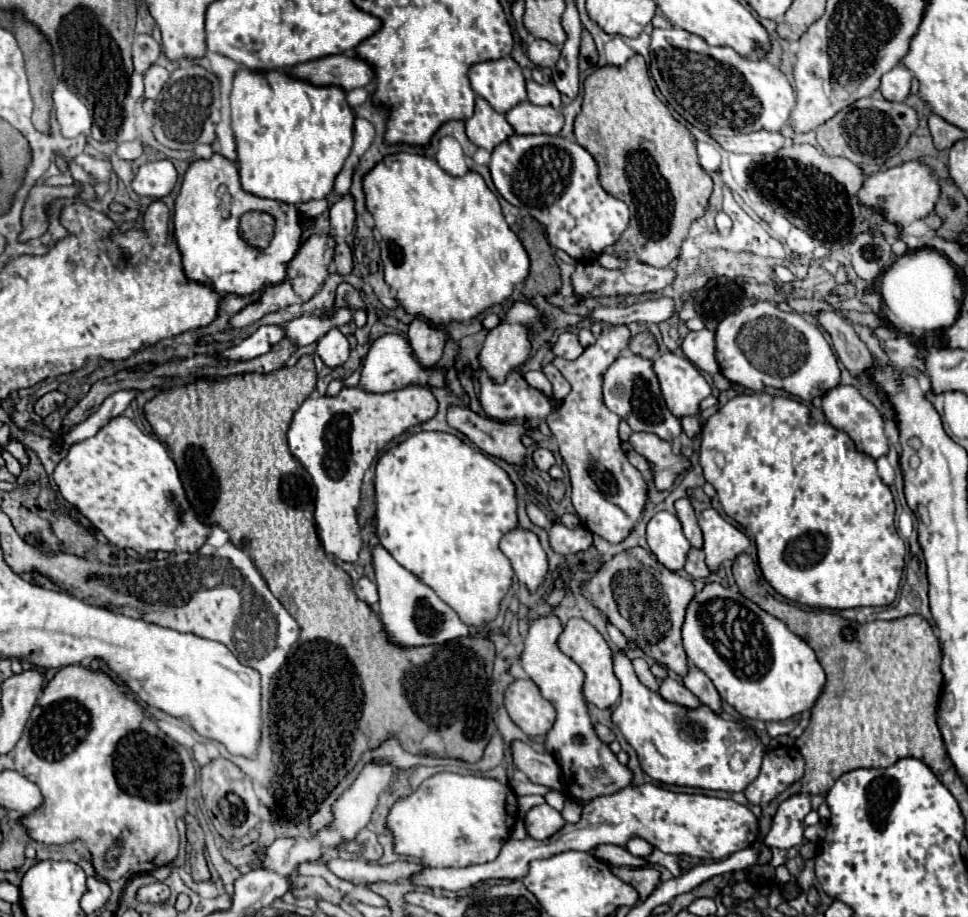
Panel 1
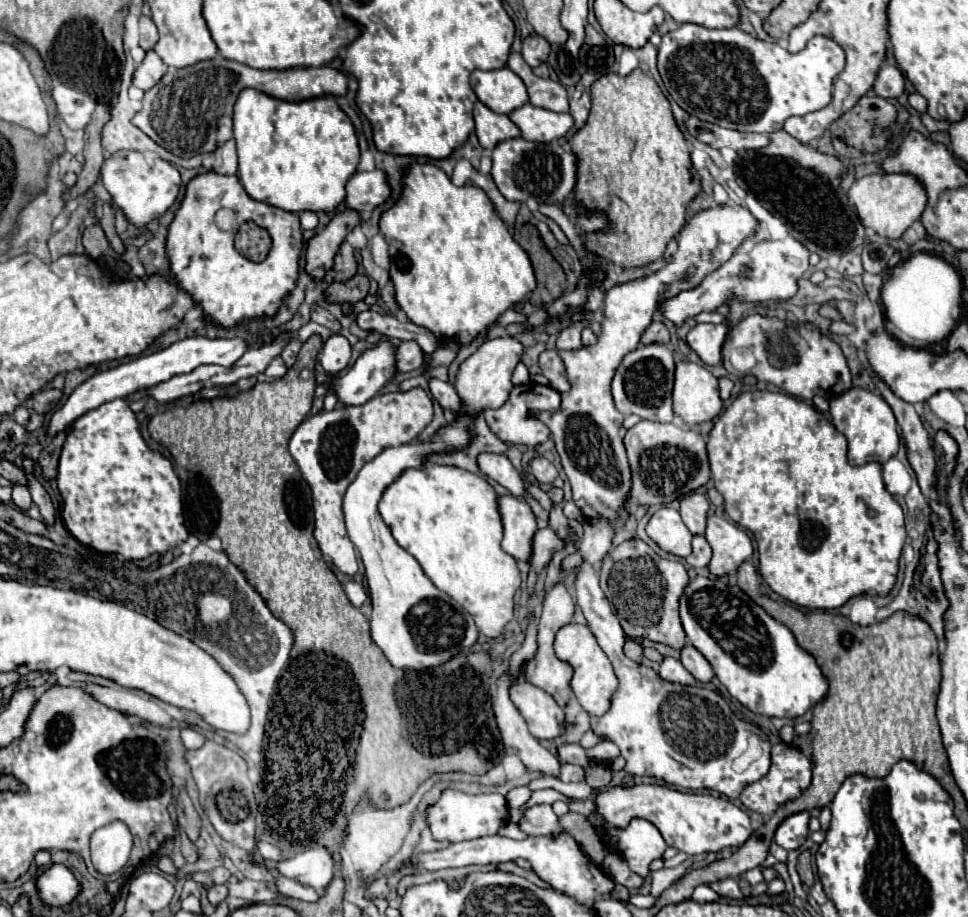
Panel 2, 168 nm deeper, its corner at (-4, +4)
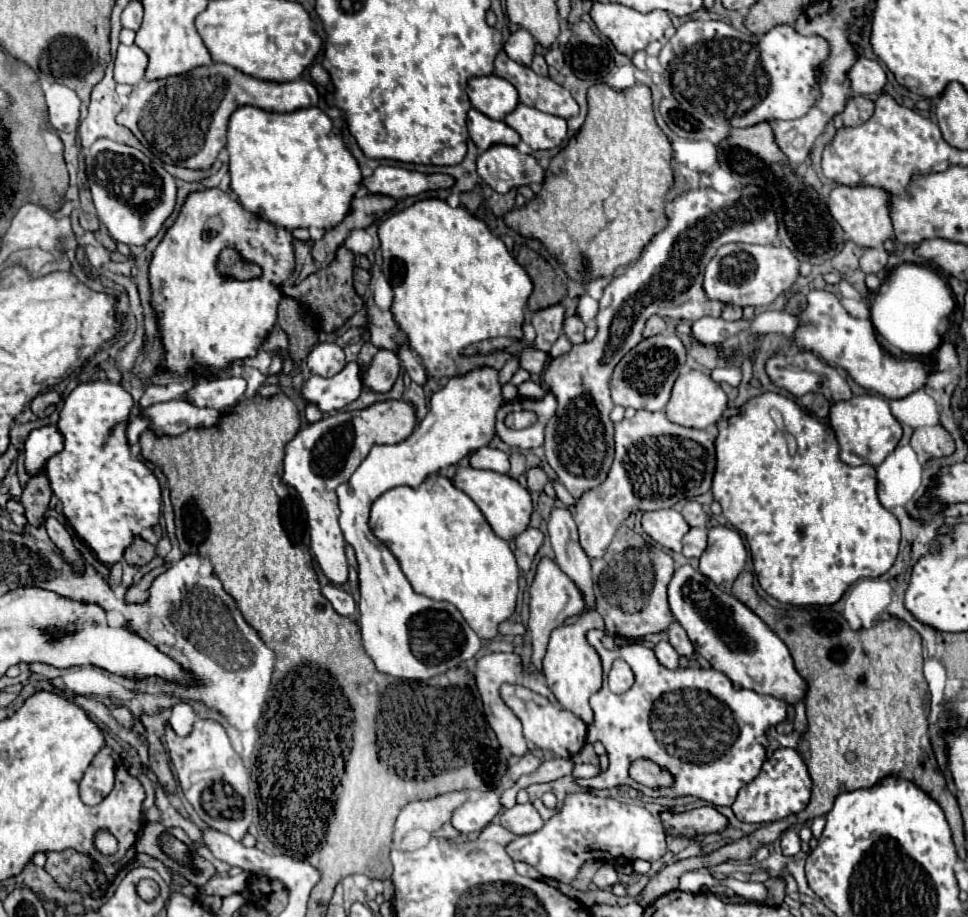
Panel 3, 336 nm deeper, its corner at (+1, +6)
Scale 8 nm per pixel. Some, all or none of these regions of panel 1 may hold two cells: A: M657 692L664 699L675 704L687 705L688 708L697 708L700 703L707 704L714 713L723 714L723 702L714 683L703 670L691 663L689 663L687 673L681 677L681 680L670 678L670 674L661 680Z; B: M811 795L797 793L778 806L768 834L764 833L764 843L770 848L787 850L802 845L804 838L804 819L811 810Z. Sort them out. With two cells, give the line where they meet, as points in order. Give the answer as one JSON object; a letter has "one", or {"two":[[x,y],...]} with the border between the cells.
{"A":{"two":[[680,681],[691,691],[700,702]]},"B":"one"}

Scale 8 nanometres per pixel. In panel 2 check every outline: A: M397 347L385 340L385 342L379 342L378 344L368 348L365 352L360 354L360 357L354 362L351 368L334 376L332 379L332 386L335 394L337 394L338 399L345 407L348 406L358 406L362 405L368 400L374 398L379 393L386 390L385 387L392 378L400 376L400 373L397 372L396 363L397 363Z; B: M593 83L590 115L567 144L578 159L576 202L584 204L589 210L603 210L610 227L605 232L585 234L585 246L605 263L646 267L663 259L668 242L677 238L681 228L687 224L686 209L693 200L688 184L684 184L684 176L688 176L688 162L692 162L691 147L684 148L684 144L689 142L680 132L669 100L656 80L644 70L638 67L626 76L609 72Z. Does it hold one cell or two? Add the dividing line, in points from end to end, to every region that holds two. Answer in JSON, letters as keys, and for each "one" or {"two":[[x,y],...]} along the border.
{"A":"one","B":"one"}

